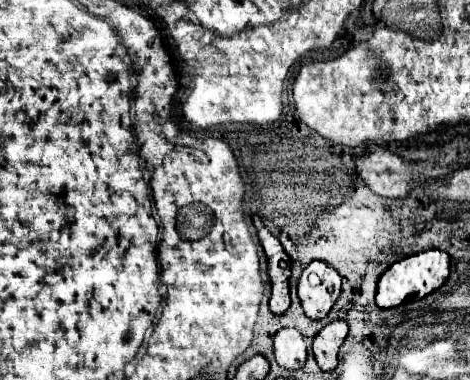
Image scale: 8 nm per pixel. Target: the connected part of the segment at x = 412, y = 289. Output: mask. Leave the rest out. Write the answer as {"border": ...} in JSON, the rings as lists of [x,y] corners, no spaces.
{"border":[[[427,249],[393,263],[379,279],[377,287],[377,305],[383,309],[397,307],[407,299],[423,299],[425,295],[439,289],[449,275],[449,255],[441,249]]]}

